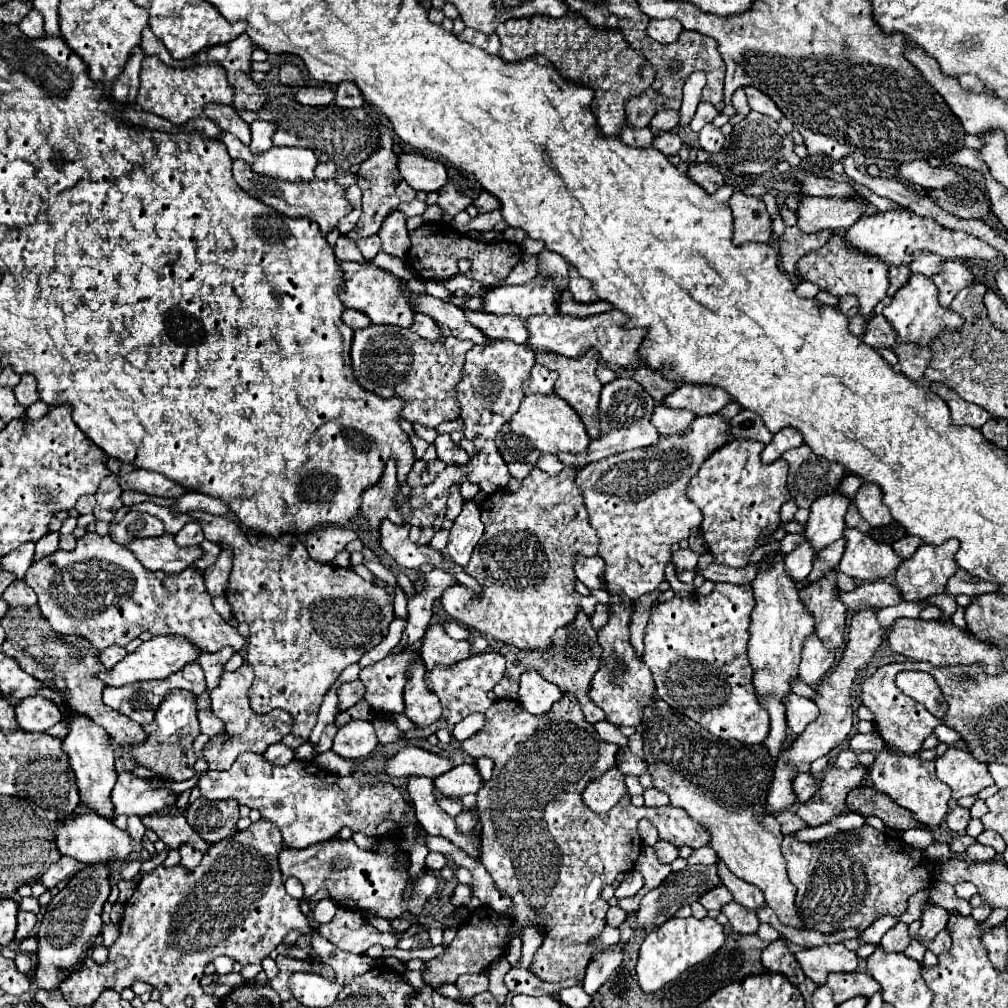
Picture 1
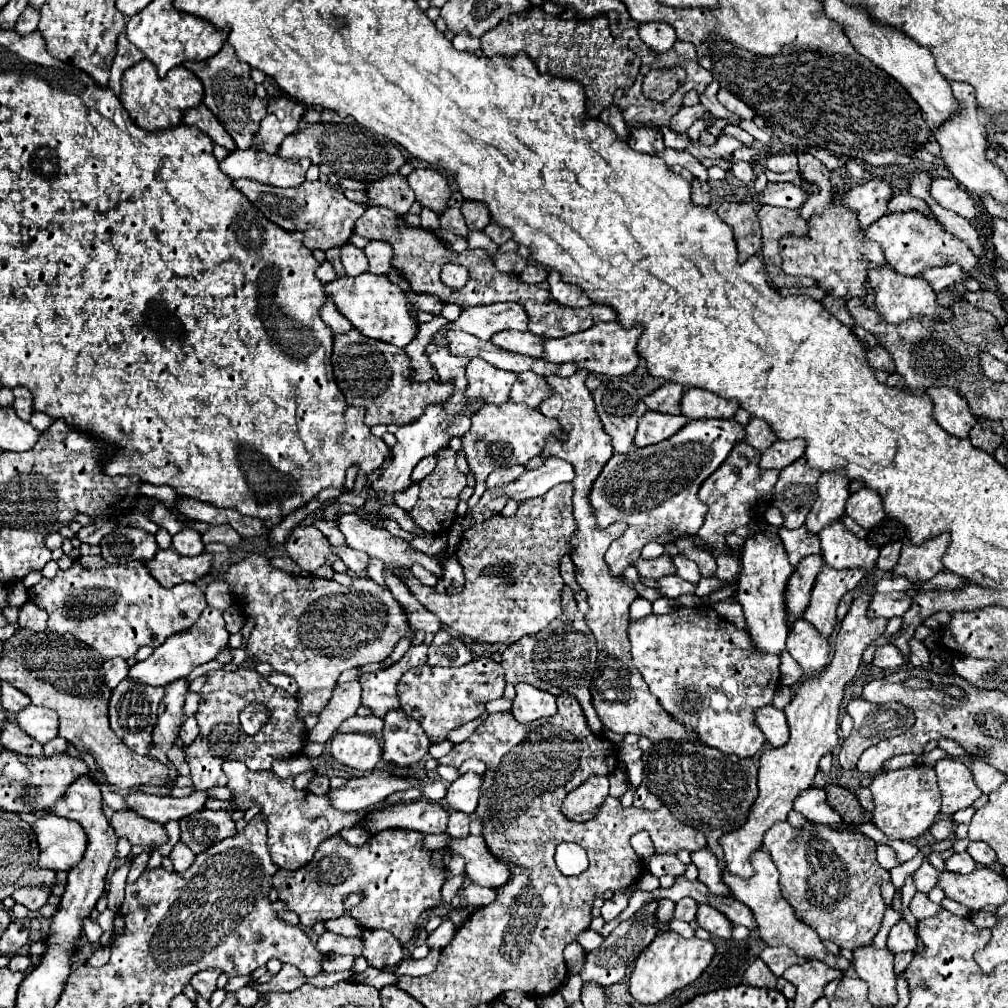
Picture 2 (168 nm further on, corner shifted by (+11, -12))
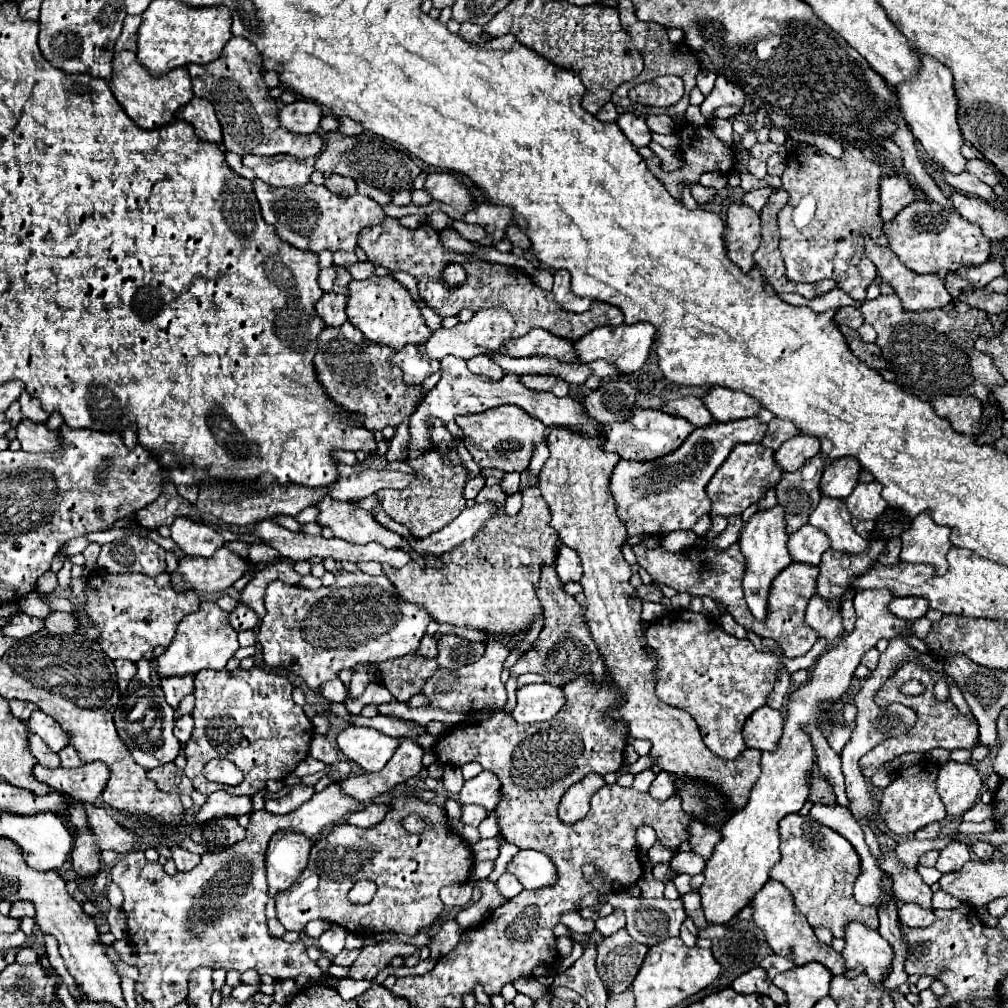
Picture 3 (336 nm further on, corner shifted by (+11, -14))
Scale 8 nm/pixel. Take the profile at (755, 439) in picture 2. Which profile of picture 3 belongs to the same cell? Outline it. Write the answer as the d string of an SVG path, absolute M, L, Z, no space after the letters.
M773 418L767 424L767 432L765 432L765 438L763 438L761 444L765 444L771 450L777 450L785 440L793 438L795 434L797 434L797 428L795 428L793 422L781 420L781 418Z

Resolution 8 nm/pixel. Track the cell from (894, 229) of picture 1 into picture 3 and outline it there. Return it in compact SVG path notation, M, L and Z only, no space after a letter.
M915 200L903 208L891 222L883 224L883 232L889 238L891 250L899 260L917 274L947 274L961 266L979 266L989 258L989 240L983 236L977 224L963 220L955 210L937 208L923 200Z

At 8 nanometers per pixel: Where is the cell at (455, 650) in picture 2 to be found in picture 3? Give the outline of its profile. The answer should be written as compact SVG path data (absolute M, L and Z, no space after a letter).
M447 634L447 636L439 636L437 650L439 650L439 654L437 654L439 666L461 668L461 666L477 662L485 652L485 644L483 642L469 642L465 638Z

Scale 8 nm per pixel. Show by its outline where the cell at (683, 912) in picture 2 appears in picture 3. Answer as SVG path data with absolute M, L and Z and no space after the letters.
M615 892L609 894L607 902L611 906L623 908L627 916L627 932L645 946L653 946L669 936L679 936L679 928L687 918L681 898L647 900L633 898L625 892Z

